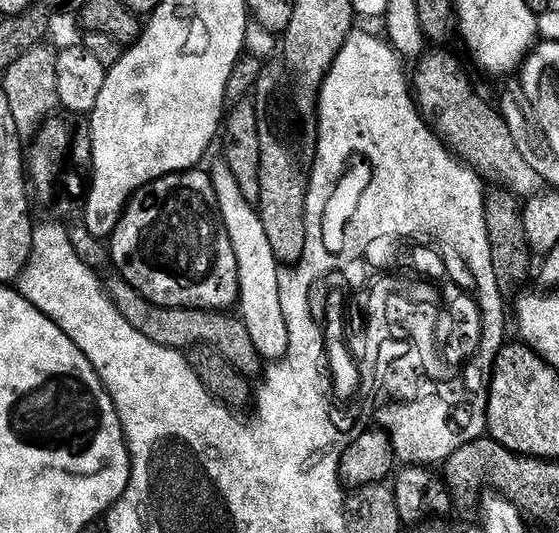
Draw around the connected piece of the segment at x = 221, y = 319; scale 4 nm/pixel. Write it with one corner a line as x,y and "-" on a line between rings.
112,276
108,281
106,279
105,293
117,308
117,312
121,312
121,316
125,316
125,320
129,320
129,324
133,324
133,328
137,328
137,332
141,332
141,336
153,340
153,344
170,346
171,349
180,352
198,346
200,343
214,346
236,368
253,366
259,362
259,355
250,340
242,317
235,315
234,318
231,312
182,310
181,308
168,310
165,306
155,306
148,298
138,294
124,278
118,276

